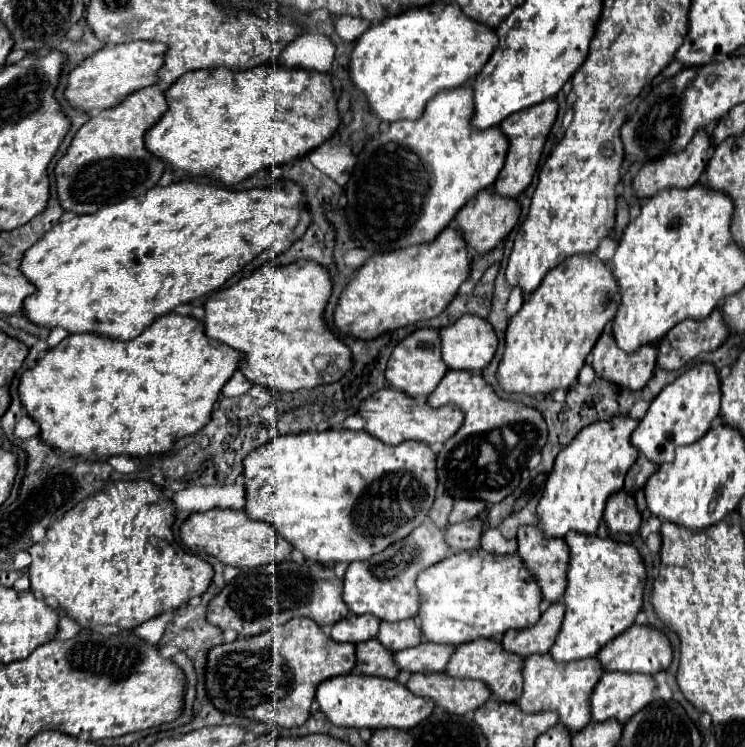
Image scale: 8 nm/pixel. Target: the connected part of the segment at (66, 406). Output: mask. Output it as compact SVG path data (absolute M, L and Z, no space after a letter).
M166 314L160 316L156 322L152 322L152 326L148 326L140 336L136 336L134 340L110 340L110 338L100 338L96 334L70 334L66 336L56 348L48 350L46 356L34 366L28 368L18 384L18 396L22 402L22 408L26 410L26 414L38 422L40 426L40 438L42 442L46 442L52 448L58 448L62 452L68 452L72 456L78 458L104 458L104 456L132 456L132 458L144 458L150 454L160 454L166 452L174 446L176 440L180 440L180 436L188 436L192 432L198 432L202 428L204 422L208 422L208 416L212 414L212 406L218 400L218 394L222 390L222 386L228 382L228 378L232 376L232 372L236 370L236 360L240 360L240 356L236 356L236 352L232 352L232 348L220 344L220 342L210 342L208 336L204 336L204 328L198 320L190 318L190 316L178 316L178 314Z

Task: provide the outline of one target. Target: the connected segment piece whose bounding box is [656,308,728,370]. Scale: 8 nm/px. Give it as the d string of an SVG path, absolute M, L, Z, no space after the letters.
M720 308L708 320L684 320L658 344L656 366L680 370L702 352L714 352L728 338L728 328L720 324Z

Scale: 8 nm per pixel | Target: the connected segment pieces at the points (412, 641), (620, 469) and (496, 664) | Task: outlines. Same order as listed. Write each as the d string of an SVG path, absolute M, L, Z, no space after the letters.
M402 620L396 624L380 624L376 638L390 652L398 652L398 650L406 650L420 644L420 628L416 626L414 620Z
M616 416L616 420L590 424L556 456L554 468L546 480L544 494L538 502L536 514L540 530L546 538L564 538L570 530L580 534L596 534L602 520L606 500L622 490L624 476L636 462L638 452L630 444L630 434L638 426L638 420L628 416Z
M476 640L476 644L464 644L464 648L454 650L444 668L444 674L452 678L480 680L490 688L492 698L502 702L516 702L516 696L520 696L522 688L522 676L520 676L522 662L524 660L520 660L520 656L508 656L508 652L504 652L500 648L500 642L496 640Z

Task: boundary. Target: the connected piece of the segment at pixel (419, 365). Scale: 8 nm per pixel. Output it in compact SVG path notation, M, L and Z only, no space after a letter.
M420 328L416 332L412 332L410 336L406 336L392 352L388 366L386 366L386 380L392 388L402 390L404 394L408 394L410 398L426 398L430 392L434 392L434 388L438 386L438 382L444 378L446 370L444 362L440 362L440 340L436 336L438 330L434 328Z

